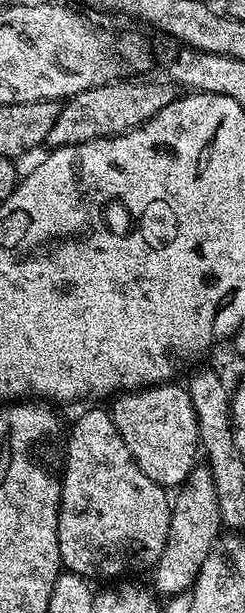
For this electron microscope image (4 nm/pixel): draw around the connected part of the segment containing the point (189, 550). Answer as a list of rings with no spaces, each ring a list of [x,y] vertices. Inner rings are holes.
[[[197,465],[192,475],[179,487],[177,496],[172,502],[170,528],[166,536],[166,548],[157,560],[150,577],[156,581],[154,590],[157,595],[184,596],[191,591],[196,577],[222,534],[220,513],[218,512],[218,492],[214,490],[214,476],[207,465]]]

